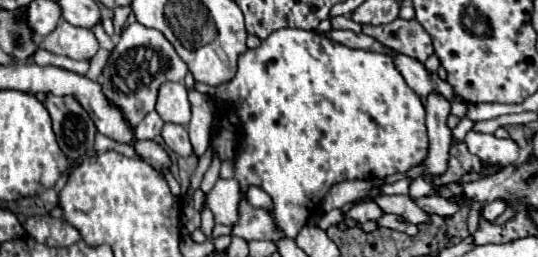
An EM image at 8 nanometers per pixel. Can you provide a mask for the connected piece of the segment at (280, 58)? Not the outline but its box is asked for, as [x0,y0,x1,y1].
[194,27,428,241]

